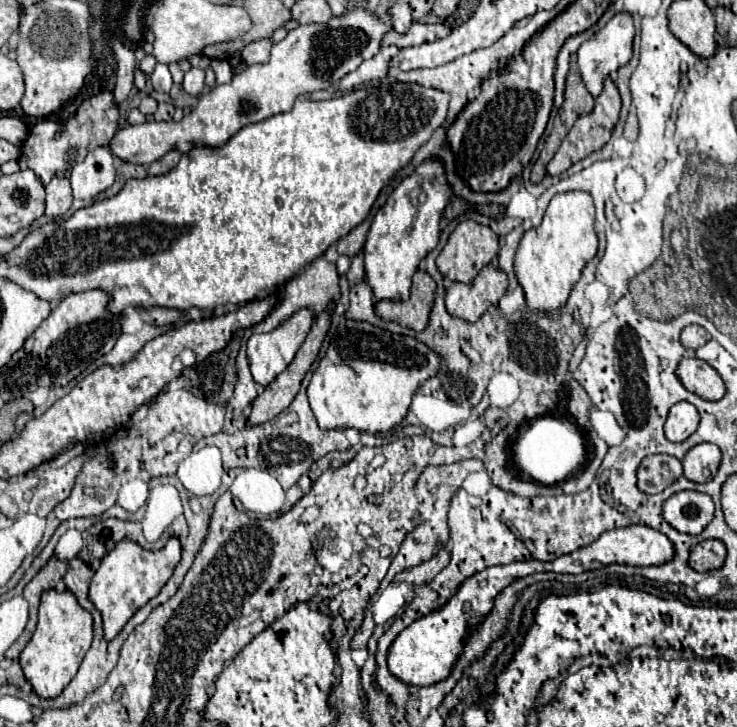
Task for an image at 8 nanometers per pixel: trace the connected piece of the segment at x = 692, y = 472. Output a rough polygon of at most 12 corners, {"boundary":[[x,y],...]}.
{"boundary":[[692,446],[682,460],[684,476],[708,482],[720,466],[720,450]]}

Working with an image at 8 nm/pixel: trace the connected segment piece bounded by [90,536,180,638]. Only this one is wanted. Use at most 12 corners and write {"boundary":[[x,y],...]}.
{"boundary":[[120,540],[92,576],[104,638],[160,592],[180,540]]}

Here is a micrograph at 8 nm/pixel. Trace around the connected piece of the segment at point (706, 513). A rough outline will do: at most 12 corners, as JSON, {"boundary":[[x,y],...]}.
{"boundary":[[682,490],[662,506],[664,520],[700,534],[714,518],[708,494]]}

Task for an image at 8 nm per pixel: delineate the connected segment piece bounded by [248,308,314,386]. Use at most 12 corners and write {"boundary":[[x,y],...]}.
{"boundary":[[294,312],[278,328],[252,334],[248,364],[268,386],[302,346],[314,312]]}

